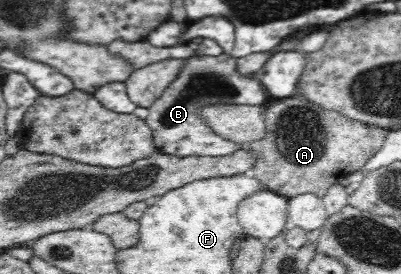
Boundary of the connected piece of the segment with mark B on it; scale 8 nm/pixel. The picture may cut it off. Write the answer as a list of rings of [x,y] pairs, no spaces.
[[[231,54],[219,56],[191,56],[184,60],[175,80],[165,88],[163,95],[148,109],[146,123],[153,130],[155,147],[173,156],[227,156],[243,145],[233,144],[212,132],[204,124],[202,109],[215,104],[264,106],[266,89],[258,78],[239,73],[236,58]]]

